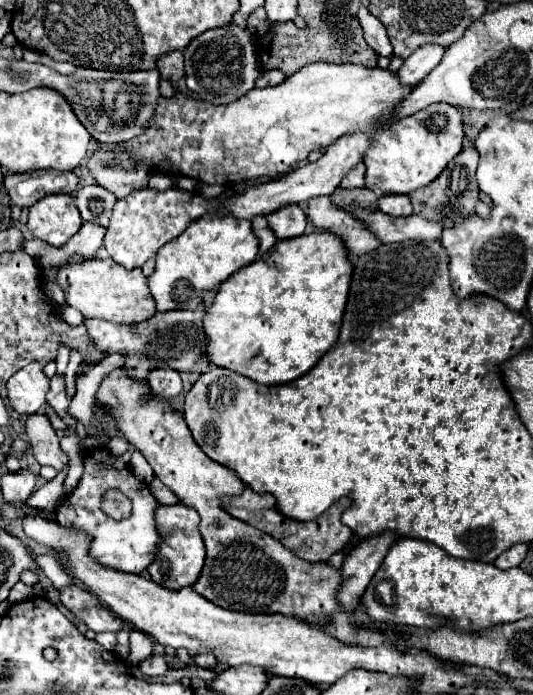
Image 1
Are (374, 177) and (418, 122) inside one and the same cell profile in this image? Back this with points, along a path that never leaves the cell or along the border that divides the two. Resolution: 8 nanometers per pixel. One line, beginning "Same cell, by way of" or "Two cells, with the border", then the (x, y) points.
Same cell, by way of (385, 168)

